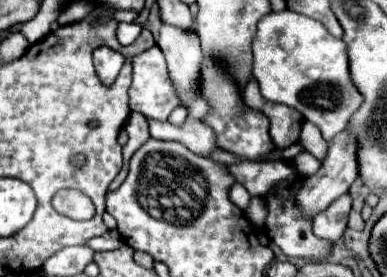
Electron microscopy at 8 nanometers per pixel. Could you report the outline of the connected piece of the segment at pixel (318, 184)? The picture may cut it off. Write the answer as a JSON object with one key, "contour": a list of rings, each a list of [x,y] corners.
{"contour":[[[340,132],[336,134],[336,138],[330,142],[330,148],[328,148],[328,156],[326,160],[322,162],[320,170],[310,176],[310,178],[304,178],[302,182],[302,188],[296,192],[296,204],[302,212],[302,218],[304,220],[314,220],[316,214],[324,212],[336,198],[340,198],[342,194],[348,192],[350,184],[356,180],[358,176],[358,170],[356,170],[356,146],[352,142],[352,138],[348,136],[348,132]]]}

